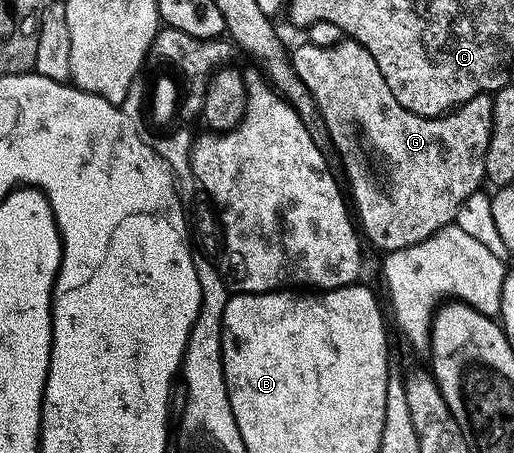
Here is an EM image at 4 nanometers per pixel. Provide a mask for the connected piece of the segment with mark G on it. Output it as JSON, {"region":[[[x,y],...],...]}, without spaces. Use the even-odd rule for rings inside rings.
{"region":[[[343,39],[332,47],[301,44],[292,49],[294,71],[312,95],[318,116],[326,124],[333,148],[345,147],[346,133],[352,132],[355,125],[359,135],[370,144],[376,156],[382,157],[390,172],[390,197],[382,197],[382,185],[374,178],[369,165],[354,153],[346,157],[345,184],[352,202],[352,213],[363,238],[380,252],[387,253],[418,244],[440,228],[454,223],[460,203],[464,203],[468,195],[479,192],[486,181],[486,151],[492,127],[493,96],[488,93],[476,95],[444,117],[421,117],[396,103],[392,91],[388,91],[384,75],[380,75],[380,67],[376,67],[376,59],[368,55],[359,41]]]}

